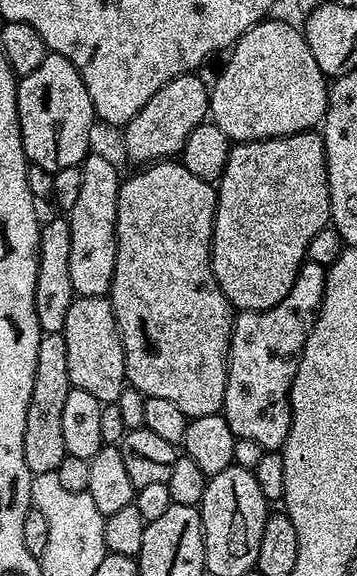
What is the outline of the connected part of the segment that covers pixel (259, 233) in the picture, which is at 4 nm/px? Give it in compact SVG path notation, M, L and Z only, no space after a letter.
M322 132L294 133L264 141L240 141L226 150L225 171L217 182L211 270L227 301L236 310L258 311L281 303L281 299L289 295L300 267L307 260L313 235L330 225L331 200Z

